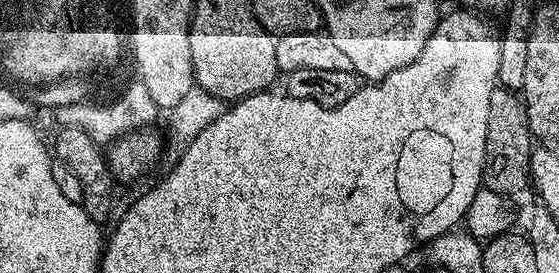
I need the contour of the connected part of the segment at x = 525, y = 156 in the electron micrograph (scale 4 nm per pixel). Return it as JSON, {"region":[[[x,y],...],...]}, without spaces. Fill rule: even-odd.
{"region":[[[498,87],[490,95],[490,119],[486,119],[486,155],[484,156],[484,180],[483,188],[490,191],[498,191],[498,195],[506,195],[515,198],[524,188],[529,188],[532,180],[532,150],[534,138],[528,119],[526,107],[519,92]]]}

